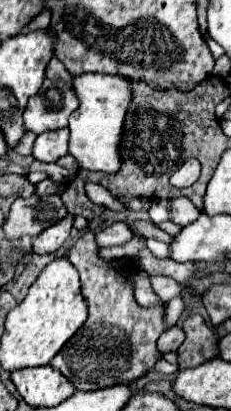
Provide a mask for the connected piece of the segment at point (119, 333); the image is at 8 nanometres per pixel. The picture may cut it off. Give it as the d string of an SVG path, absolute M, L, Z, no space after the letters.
M87 232L85 236L81 236L75 242L75 246L69 250L69 262L77 268L77 272L81 276L81 292L83 292L83 298L87 300L89 316L87 316L83 328L79 328L79 332L75 332L75 336L51 360L51 366L55 370L59 370L63 376L67 376L67 380L75 386L75 390L85 390L85 392L87 390L109 388L113 384L131 384L137 378L151 372L155 362L163 356L157 350L155 342L169 328L163 320L165 305L159 308L143 308L135 302L135 298L131 296L131 286L125 282L125 278L131 272L113 272L113 270L107 268L109 262L105 262L97 256L97 244L95 244L95 234L93 232Z

